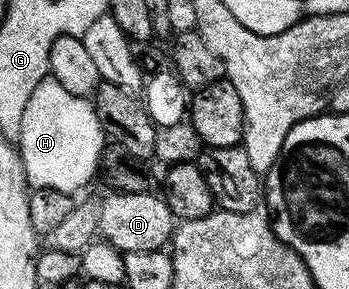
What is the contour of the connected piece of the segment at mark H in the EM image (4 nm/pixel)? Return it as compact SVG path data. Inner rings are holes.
M42 79L29 97L21 118L17 150L23 159L23 171L32 188L44 187L76 193L100 170L105 132L103 122L95 117L95 105L90 98L69 93L61 81Z

